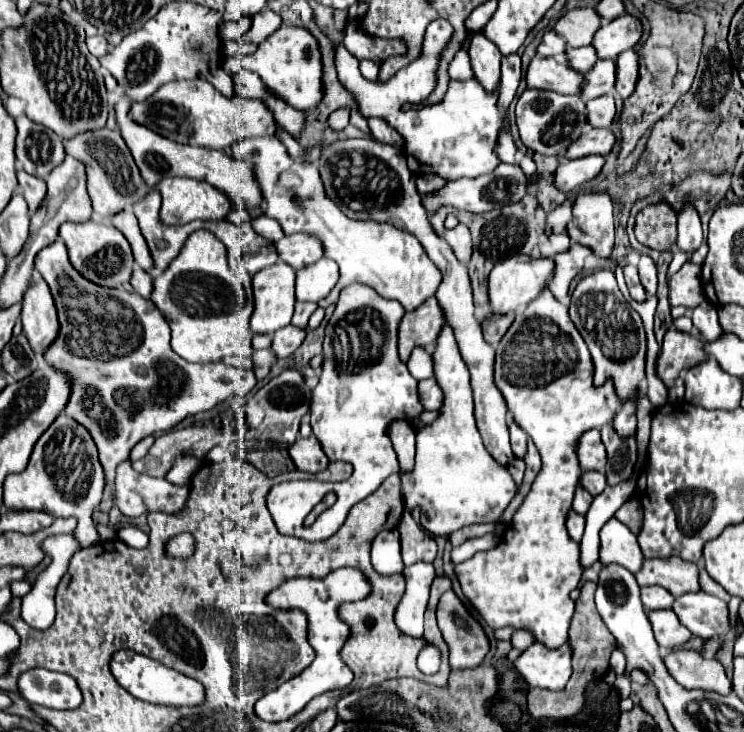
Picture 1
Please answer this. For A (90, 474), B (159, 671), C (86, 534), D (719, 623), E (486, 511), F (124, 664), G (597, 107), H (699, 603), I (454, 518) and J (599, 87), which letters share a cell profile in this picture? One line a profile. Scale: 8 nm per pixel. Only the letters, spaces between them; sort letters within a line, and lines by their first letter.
A C
B F
D H
E I
G
J

